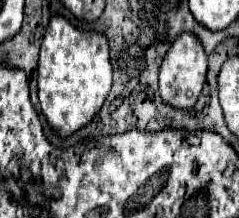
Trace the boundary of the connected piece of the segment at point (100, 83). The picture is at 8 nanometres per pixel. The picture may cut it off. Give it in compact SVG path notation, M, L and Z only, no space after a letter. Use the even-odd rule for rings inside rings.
M53 16L41 42L37 94L41 110L59 136L69 136L91 122L111 90L109 44L103 34L81 32L63 16Z

